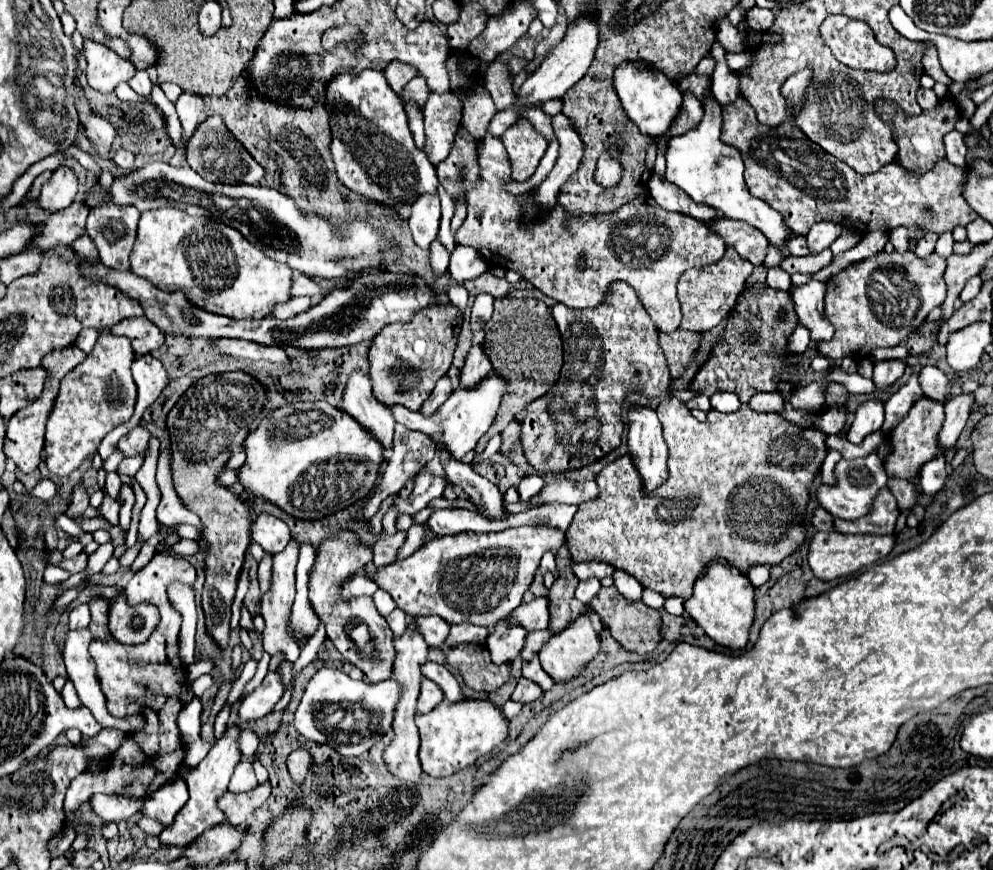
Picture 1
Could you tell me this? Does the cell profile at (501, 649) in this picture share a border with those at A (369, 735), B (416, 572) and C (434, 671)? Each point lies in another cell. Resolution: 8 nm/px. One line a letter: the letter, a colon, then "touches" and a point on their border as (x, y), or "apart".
A: apart
B: touches (497, 622)
C: apart

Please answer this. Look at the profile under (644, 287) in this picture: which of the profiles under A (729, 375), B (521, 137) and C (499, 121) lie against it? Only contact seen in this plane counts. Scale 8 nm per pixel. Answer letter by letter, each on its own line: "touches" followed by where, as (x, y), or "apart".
A: apart
B: touches (507, 158)
C: touches (493, 135)

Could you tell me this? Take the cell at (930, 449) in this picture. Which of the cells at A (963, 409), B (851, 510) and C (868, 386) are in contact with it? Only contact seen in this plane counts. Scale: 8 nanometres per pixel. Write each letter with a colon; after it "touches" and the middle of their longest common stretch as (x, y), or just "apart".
A: touches (940, 427)
B: touches (885, 470)
C: apart

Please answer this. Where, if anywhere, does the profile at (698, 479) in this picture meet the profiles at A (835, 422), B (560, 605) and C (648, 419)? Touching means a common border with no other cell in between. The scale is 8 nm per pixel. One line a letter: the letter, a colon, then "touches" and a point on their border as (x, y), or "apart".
A: touches (821, 431)
B: touches (569, 551)
C: touches (666, 461)

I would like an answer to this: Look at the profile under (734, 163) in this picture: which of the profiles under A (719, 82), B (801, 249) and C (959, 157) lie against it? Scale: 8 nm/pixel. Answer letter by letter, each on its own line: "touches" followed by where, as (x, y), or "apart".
A: touches (716, 100)
B: touches (787, 240)
C: apart

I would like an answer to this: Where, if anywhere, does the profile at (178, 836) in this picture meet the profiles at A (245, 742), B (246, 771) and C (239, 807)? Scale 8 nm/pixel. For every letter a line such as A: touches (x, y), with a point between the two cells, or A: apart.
A: touches (237, 745)
B: touches (232, 774)
C: touches (219, 807)

